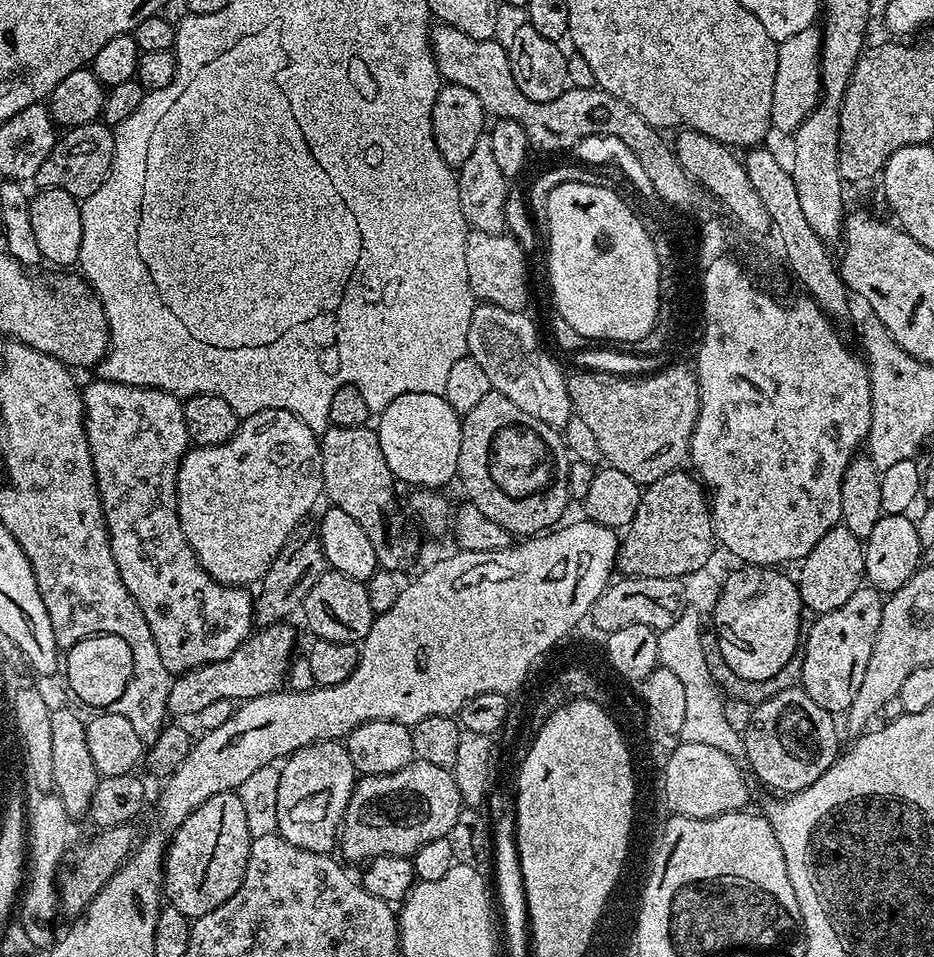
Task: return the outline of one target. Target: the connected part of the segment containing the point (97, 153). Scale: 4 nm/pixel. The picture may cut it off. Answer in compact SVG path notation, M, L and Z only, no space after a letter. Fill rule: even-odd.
M103 122L67 129L39 167L34 179L35 187L66 190L66 194L83 202L90 194L94 194L94 190L98 190L98 186L102 186L102 182L106 182L106 174L110 174L114 158L112 133L113 129Z

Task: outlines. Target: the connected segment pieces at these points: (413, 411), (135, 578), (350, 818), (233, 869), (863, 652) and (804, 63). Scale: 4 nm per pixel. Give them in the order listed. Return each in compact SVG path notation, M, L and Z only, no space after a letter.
M402 394L402 398L394 398L386 410L378 413L374 430L382 446L382 455L386 457L386 466L390 466L392 475L401 485L417 484L415 487L420 490L440 490L443 484L451 480L453 483L458 476L458 450L462 450L461 423L461 413L452 409L443 394Z
M93 379L93 384L84 384L84 429L88 435L90 454L96 471L96 484L100 487L100 500L104 504L104 520L108 524L108 535L112 537L112 553L114 560L118 562L118 570L122 574L122 582L126 582L126 590L138 602L146 622L150 626L150 632L154 634L154 642L158 642L158 654L162 654L162 662L173 674L189 672L195 668L201 668L207 664L218 662L222 658L230 658L234 650L238 650L240 643L254 631L254 596L247 587L220 584L204 567L196 556L196 551L186 542L186 534L180 525L180 515L176 509L176 479L182 458L188 453L190 441L186 430L186 418L184 417L184 405L181 397L164 392L160 388L139 388L129 384L115 384L109 380Z
M413 759L397 772L357 779L340 826L338 848L344 851L345 861L367 862L379 856L411 858L426 842L449 837L461 809L462 801L451 771Z
M239 791L214 794L202 806L195 808L182 822L182 826L171 833L170 843L164 858L163 895L167 903L176 907L184 916L195 918L202 914L210 914L222 906L242 886L242 878L246 874L246 862L250 858L250 846L253 837L246 818L244 799Z
M862 586L850 594L850 599L842 602L838 610L819 613L812 624L812 629L807 629L802 640L802 678L800 684L804 693L822 710L833 714L847 713L849 706L854 702L858 690L862 690L862 678L866 675L866 666L870 662L870 650L874 650L874 638L878 634L878 626L882 622L882 610L884 609L885 597L880 589L871 586Z
M813 26L794 34L794 38L779 41L778 70L774 82L771 127L780 132L795 133L796 127L811 114L820 101L820 46L822 32Z

